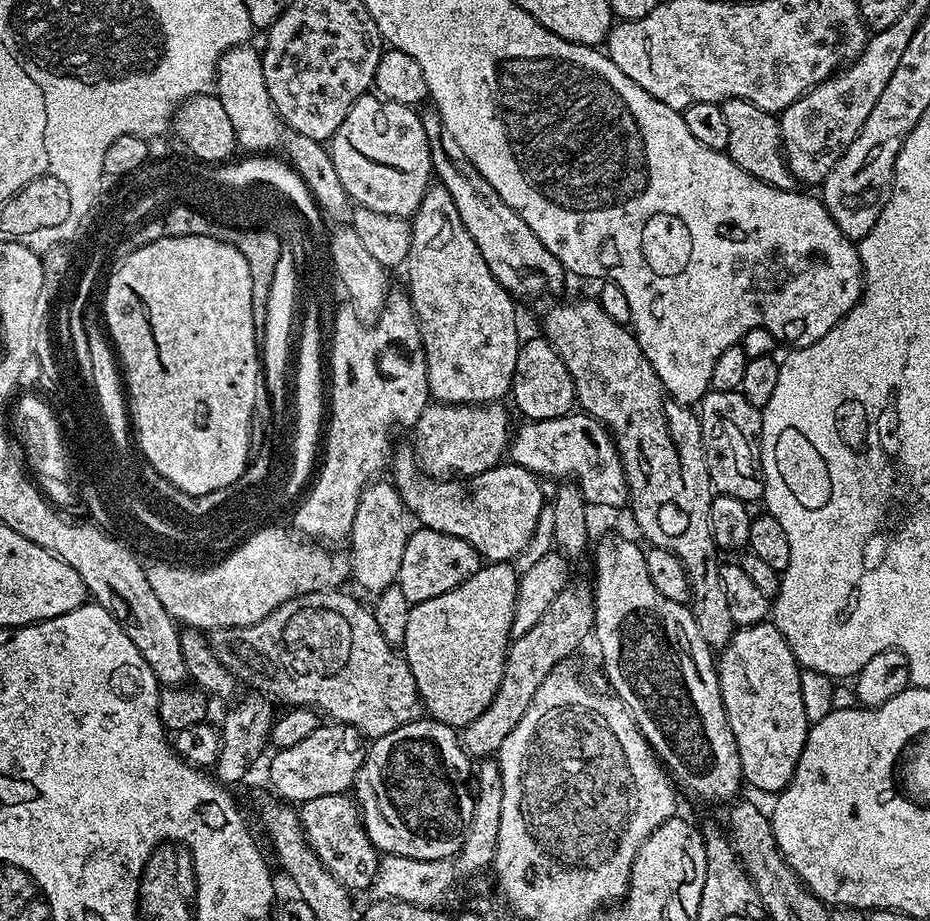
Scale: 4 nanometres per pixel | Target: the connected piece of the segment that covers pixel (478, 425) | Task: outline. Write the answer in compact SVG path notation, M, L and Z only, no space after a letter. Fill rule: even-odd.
M429 403L413 425L413 451L420 467L436 479L467 478L485 473L503 461L512 437L512 425L503 405Z

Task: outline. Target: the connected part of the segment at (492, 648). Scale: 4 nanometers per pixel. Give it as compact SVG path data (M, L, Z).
M508 562L489 563L480 567L470 578L466 578L466 582L454 586L454 590L409 607L402 655L413 671L423 711L431 719L463 730L470 722L474 722L474 718L478 718L478 714L482 714L482 710L490 706L494 694L498 694L504 663L508 657L515 598L519 590L518 572L512 567Z

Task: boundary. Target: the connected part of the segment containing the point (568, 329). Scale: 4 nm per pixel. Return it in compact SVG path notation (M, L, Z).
M599 299L572 300L569 304L554 305L544 316L542 336L552 343L558 358L562 358L562 362L566 362L566 370L570 370L576 404L611 432L625 470L632 516L641 534L649 540L647 543L651 547L673 552L682 562L690 582L690 607L694 622L698 622L698 631L702 633L702 638L706 638L709 648L724 649L732 637L734 625L730 618L730 605L722 591L721 561L716 560L718 549L710 534L710 502L714 489L706 466L704 439L697 413L677 402L666 386L662 386L654 366L650 366L646 354L642 354L635 335L625 325L609 318L606 310L602 310Z

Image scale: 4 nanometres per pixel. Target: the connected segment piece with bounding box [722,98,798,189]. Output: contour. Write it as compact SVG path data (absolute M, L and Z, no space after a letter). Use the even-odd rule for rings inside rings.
M730 98L723 101L726 114L726 127L730 133L730 142L726 149L729 158L746 174L758 178L775 188L795 189L798 181L792 176L791 170L784 159L784 150L781 148L780 122L773 113L763 112L749 100Z

